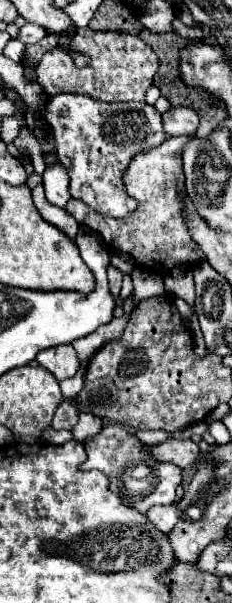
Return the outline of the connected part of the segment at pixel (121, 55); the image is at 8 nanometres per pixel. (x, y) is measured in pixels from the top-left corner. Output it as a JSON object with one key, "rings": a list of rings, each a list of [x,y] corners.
{"rings":[[[77,29],[73,39],[73,49],[91,57],[89,67],[75,67],[73,59],[61,47],[45,53],[37,67],[37,81],[43,91],[51,97],[57,93],[77,93],[89,95],[93,99],[105,103],[119,101],[143,101],[145,91],[153,83],[153,77],[159,69],[157,53],[137,35],[131,33],[115,33],[115,31],[93,31],[93,29]]]}

